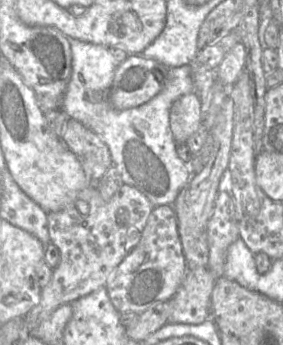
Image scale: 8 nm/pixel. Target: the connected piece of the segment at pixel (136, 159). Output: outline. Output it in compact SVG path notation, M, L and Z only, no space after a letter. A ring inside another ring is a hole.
M70 39L72 73L61 110L96 133L108 146L113 167L120 173L124 184L142 192L154 207L173 205L178 194L186 187L193 174L200 173L213 150L211 135L192 162L182 161L176 151L170 127L170 112L175 101L195 91L190 64L169 68L163 89L148 102L134 108L119 110L108 100L108 94L119 63L110 49L101 45Z

